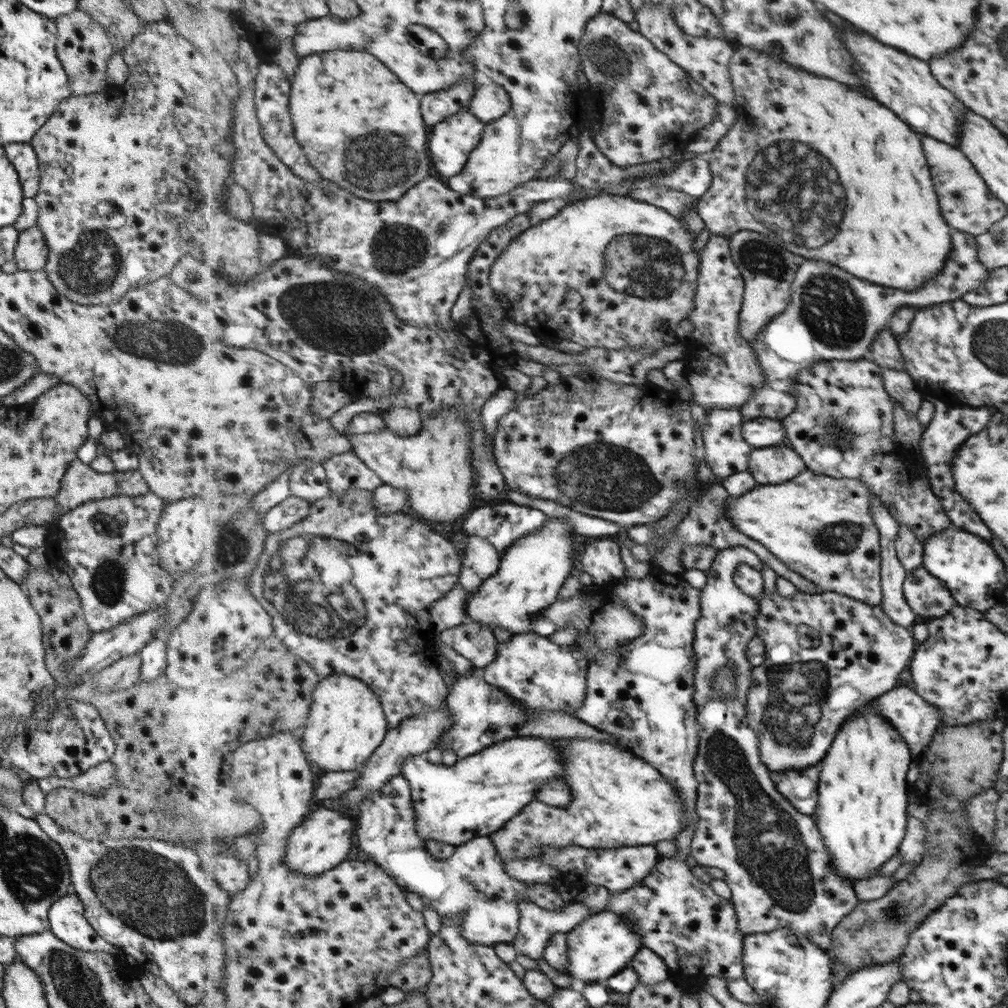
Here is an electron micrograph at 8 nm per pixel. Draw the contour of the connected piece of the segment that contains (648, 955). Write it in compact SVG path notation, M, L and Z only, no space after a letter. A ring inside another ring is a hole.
M645 946L640 948L630 966L636 970L640 982L648 985L663 983L671 978L671 969L665 959Z

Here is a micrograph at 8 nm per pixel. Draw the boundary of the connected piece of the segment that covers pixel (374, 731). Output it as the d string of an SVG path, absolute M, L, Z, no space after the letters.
M345 674L330 675L319 682L310 711L307 725L303 728L303 749L309 760L327 773L357 770L375 754L391 731L388 729L388 718L377 694L372 692L365 682Z

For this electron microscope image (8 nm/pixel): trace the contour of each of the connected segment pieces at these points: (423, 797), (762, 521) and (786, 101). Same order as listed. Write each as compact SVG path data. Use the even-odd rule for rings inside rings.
M539 736L511 738L498 742L481 752L463 757L452 767L445 764L432 764L426 755L410 756L403 765L402 775L412 785L413 802L416 802L416 831L437 842L446 842L455 847L469 843L478 836L490 836L500 831L514 816L524 808L537 802L537 792L548 786L549 780L559 780L561 770L560 750L555 750L555 739Z
M811 469L802 472L795 479L783 484L758 485L751 492L736 498L730 496L726 504L726 515L742 530L742 533L766 546L779 560L782 560L791 570L798 572L807 580L815 583L823 592L839 592L857 600L865 601L873 606L883 602L883 587L880 584L880 545L879 532L871 513L872 498L875 493L863 480L843 479L814 473Z
M739 47L735 49L734 55L732 56L730 73L732 76L733 86L736 88L736 103L734 104L734 107L736 108L738 117L735 124L730 128L730 132L727 133L719 141L719 144L712 150L712 157L709 161L711 173L713 174L713 186L709 188L709 192L707 194L697 198L697 210L701 214L702 219L705 221L706 226L711 229L711 232L713 234L717 234L718 236L727 238L730 238L735 233L742 232L744 230L752 230L761 234L768 234L776 242L783 243L783 248L785 248L785 250L793 250L806 259L824 260L833 263L834 265L845 269L847 272L853 273L855 276L858 276L863 280L868 280L873 284L885 284L885 286L889 286L889 288L901 288L901 290L913 290L913 288L923 287L923 284L925 284L923 280L931 278L931 276L933 276L933 274L935 274L935 272L943 266L943 262L945 262L945 258L947 258L947 252L952 251L952 230L947 226L947 224L945 224L945 221L941 218L941 213L939 213L939 206L937 206L937 200L935 200L935 190L933 183L931 183L930 172L927 166L926 158L924 157L924 149L921 144L920 134L910 129L909 125L905 124L904 121L902 121L900 117L892 111L892 109L885 108L885 105L876 101L873 96L870 97L865 93L859 92L858 90L851 88L848 84L843 84L838 80L813 74L812 72L806 71L801 67L794 67L792 64L786 63L783 59L780 59L777 55L770 55L769 53L765 54L764 52L749 47ZM841 184L845 184L845 190L847 190L847 194L849 194L849 208L847 208L847 210L845 210L845 206L847 206L847 196L845 196L845 190L843 190L843 186L841 186Z

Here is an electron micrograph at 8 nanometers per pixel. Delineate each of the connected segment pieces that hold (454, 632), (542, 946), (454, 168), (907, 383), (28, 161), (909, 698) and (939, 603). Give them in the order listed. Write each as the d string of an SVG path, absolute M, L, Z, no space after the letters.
M467 620L458 627L449 628L438 634L438 639L468 658L473 667L481 672L487 670L500 655L499 643L492 629L477 621Z
M529 899L519 904L521 920L520 935L513 942L517 952L534 960L544 956L547 943L558 933L569 934L587 916L592 916L589 906L574 901L560 911L552 911L531 902Z
M469 110L447 117L433 126L429 152L438 176L457 176L464 171L470 155L484 138L484 121Z
M881 367L880 373L888 395L900 402L908 413L915 415L924 401L922 394L914 389L910 376L905 371L891 370L887 367Z
M7 143L2 147L7 160L17 172L23 198L32 198L39 187L39 169L35 151L28 143Z
M906 687L893 688L892 691L885 692L884 695L871 700L869 706L897 730L897 733L903 737L904 743L908 745L909 752L918 758L926 749L928 742L932 739L932 735L941 722L939 711Z
M923 566L907 572L903 582L904 599L911 604L916 615L926 619L947 615L956 606L944 584Z

